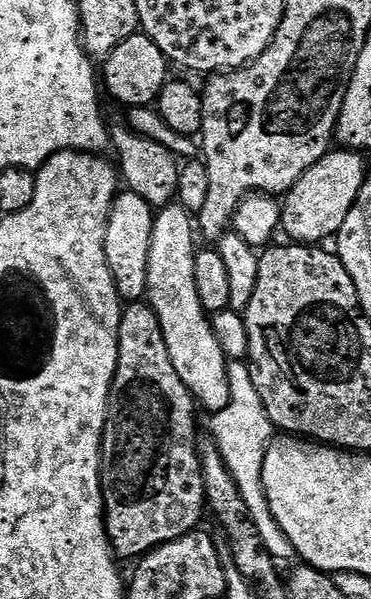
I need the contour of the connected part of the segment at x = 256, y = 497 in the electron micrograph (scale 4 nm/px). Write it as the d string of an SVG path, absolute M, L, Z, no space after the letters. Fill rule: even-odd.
M234 361L228 367L230 373L230 400L224 409L213 412L210 423L214 444L220 449L236 485L240 487L240 497L244 497L244 505L248 505L251 521L256 525L260 541L268 549L270 556L275 561L282 559L298 559L292 541L280 529L272 509L268 505L268 497L264 489L262 474L264 473L264 453L270 440L275 438L276 428L271 423L264 405L260 401L260 393L256 393L256 385L250 376L250 368L245 362Z

